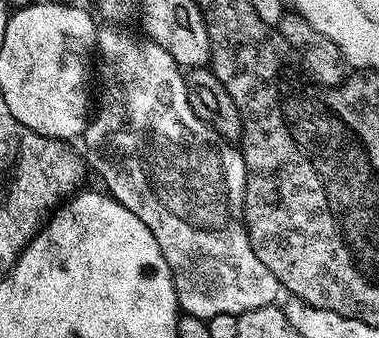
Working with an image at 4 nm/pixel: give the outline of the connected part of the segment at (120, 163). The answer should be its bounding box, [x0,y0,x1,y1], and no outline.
[81,25,281,320]

